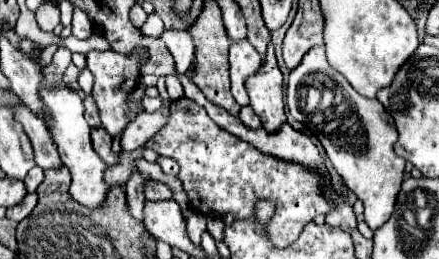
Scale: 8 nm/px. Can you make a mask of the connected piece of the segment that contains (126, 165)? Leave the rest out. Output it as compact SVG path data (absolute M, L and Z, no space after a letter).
M141 149L133 151L133 153L121 153L121 161L119 165L111 165L111 173L107 173L107 181L111 181L111 185L121 185L127 181L127 177L131 175L131 171L135 171L133 167L133 159L141 157Z

